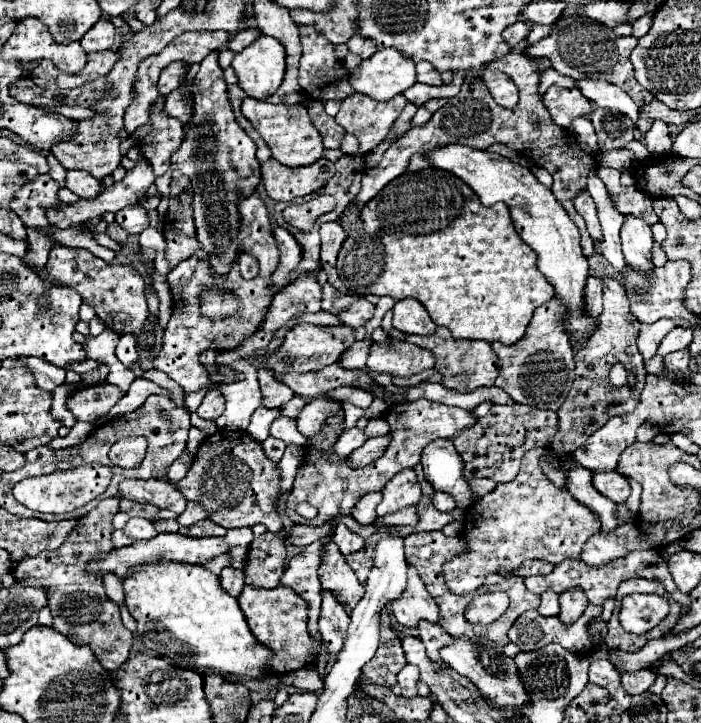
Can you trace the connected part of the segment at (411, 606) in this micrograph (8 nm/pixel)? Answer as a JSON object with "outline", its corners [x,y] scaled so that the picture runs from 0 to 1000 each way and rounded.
{"outline":[[[582,780],[582,811],[573,819],[573,824],[556,835],[556,841],[573,866],[591,869],[596,858],[625,860],[625,838],[608,819],[593,786],[585,780]]]}

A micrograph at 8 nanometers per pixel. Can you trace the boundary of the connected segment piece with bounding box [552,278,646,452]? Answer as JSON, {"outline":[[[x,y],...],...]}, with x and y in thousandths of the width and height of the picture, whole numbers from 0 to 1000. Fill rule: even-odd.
{"outline":[[[862,385],[862,429],[856,434],[853,459],[842,467],[842,476],[830,481],[830,487],[819,487],[822,501],[822,523],[810,542],[807,556],[796,567],[799,592],[787,609],[787,620],[793,625],[819,625],[825,622],[845,598],[859,592],[870,578],[899,573],[910,562],[913,542],[919,537],[919,498],[907,481],[913,445],[899,432],[899,418],[887,393],[876,385]],[[876,501],[887,501],[896,515],[896,531],[890,537],[873,537],[867,523],[867,512]]]}

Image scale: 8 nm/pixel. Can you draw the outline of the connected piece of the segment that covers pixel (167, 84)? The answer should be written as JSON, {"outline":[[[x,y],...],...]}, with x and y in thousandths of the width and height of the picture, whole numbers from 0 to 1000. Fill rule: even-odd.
{"outline":[[[245,86],[240,89],[231,100],[228,100],[228,111],[225,111],[225,127],[231,133],[240,133],[243,127],[248,127],[260,111],[260,94],[265,94],[265,89],[257,86]]]}

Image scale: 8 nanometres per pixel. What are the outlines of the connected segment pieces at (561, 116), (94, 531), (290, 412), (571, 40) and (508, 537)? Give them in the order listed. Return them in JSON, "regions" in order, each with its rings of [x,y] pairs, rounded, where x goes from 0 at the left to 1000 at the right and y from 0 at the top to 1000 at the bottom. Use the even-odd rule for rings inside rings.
{"regions":[[[[782,122],[782,127],[776,130],[776,147],[785,155],[787,166],[802,177],[810,177],[825,160],[845,158],[842,138],[830,133],[825,122]]],[[[168,689],[143,692],[143,697],[128,705],[120,716],[111,719],[106,736],[97,739],[94,750],[71,761],[68,769],[37,769],[20,783],[20,799],[26,808],[37,811],[60,811],[68,822],[68,841],[74,844],[77,863],[74,869],[91,880],[100,880],[108,891],[126,891],[134,905],[143,910],[151,927],[165,927],[183,913],[183,902],[188,893],[188,874],[174,866],[168,838],[151,824],[146,799],[126,791],[126,777],[143,766],[154,766],[163,761],[157,739],[160,739],[160,716],[168,708]]],[[[419,548],[408,562],[402,562],[402,573],[405,575],[414,575],[414,578],[419,578],[419,575],[425,575],[428,570],[431,570],[431,564],[437,562],[437,553],[434,550],[428,550],[428,548]]],[[[813,22],[807,28],[799,28],[790,33],[790,41],[782,53],[756,61],[750,66],[750,77],[779,77],[787,83],[787,94],[805,105],[813,105],[819,111],[870,111],[870,116],[884,119],[910,147],[924,144],[933,138],[927,127],[922,127],[907,111],[904,111],[904,97],[896,83],[904,61],[910,55],[904,50],[879,50],[870,39],[862,33],[853,33],[850,28],[830,25],[830,22]]],[[[759,620],[745,633],[745,647],[730,667],[710,669],[699,683],[679,692],[668,705],[682,705],[662,719],[659,744],[665,747],[665,761],[645,769],[633,780],[633,802],[642,819],[670,822],[679,819],[696,794],[733,791],[748,775],[776,775],[796,780],[807,772],[825,775],[830,755],[853,730],[847,711],[825,697],[810,678],[790,675],[785,664],[773,656],[767,636],[776,620]]]]}

